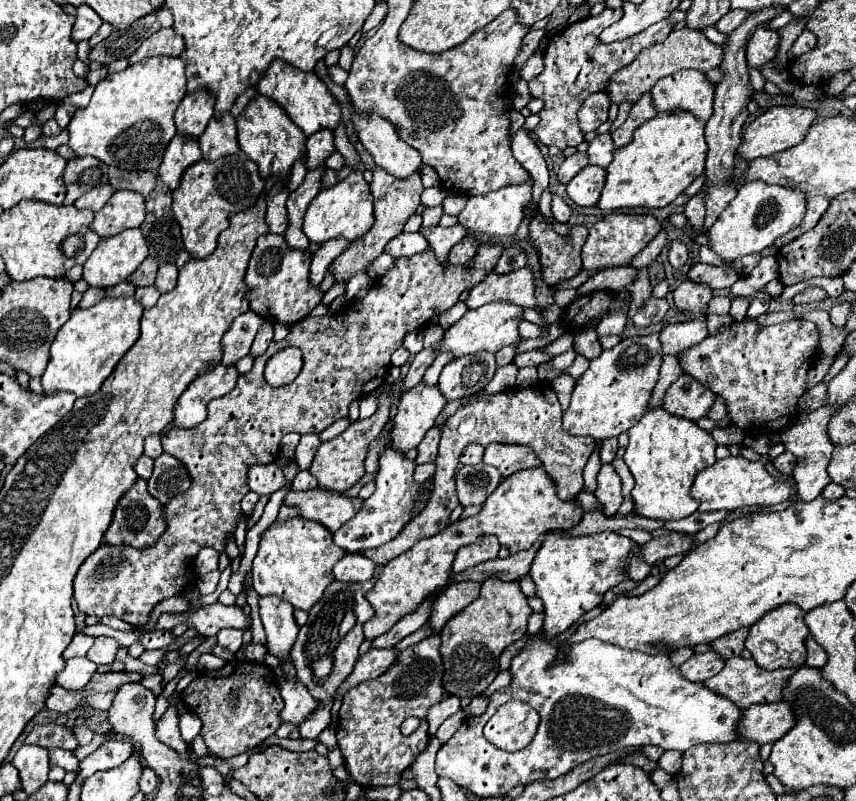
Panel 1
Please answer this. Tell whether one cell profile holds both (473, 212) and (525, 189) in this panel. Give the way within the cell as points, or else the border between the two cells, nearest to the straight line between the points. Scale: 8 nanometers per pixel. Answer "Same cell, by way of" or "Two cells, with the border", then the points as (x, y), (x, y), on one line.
Same cell, by way of (492, 213)

